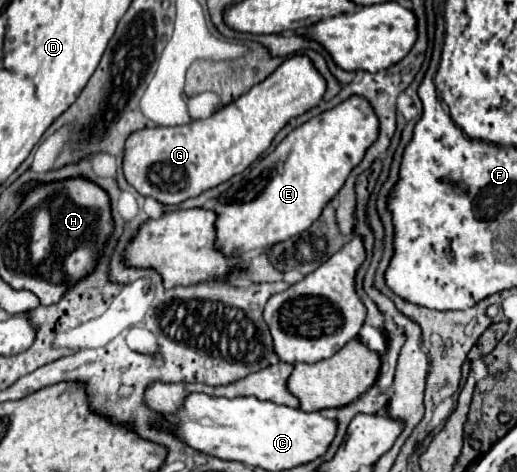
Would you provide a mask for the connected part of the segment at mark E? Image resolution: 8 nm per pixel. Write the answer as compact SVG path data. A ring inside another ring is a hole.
M350 96L348 100L344 100L342 104L334 106L332 110L326 110L324 114L314 116L314 118L310 118L308 122L304 122L302 126L294 128L294 130L274 148L272 154L268 154L268 156L264 156L262 160L258 160L258 164L254 164L254 166L248 170L248 174L246 174L240 182L234 182L234 184L218 198L218 202L216 202L216 206L214 206L214 212L218 214L218 220L216 220L216 244L218 244L218 248L220 248L226 256L240 256L240 254L244 254L244 252L248 252L248 250L264 248L264 246L268 246L268 244L276 244L276 242L288 240L290 236L296 236L296 234L302 234L304 230L308 230L308 228L312 226L312 222L320 216L322 208L324 208L324 206L338 194L338 190L344 186L348 174L362 162L366 150L376 142L376 132L380 132L380 122L376 120L376 112L372 112L372 106L368 104L368 100L364 100L364 96Z

